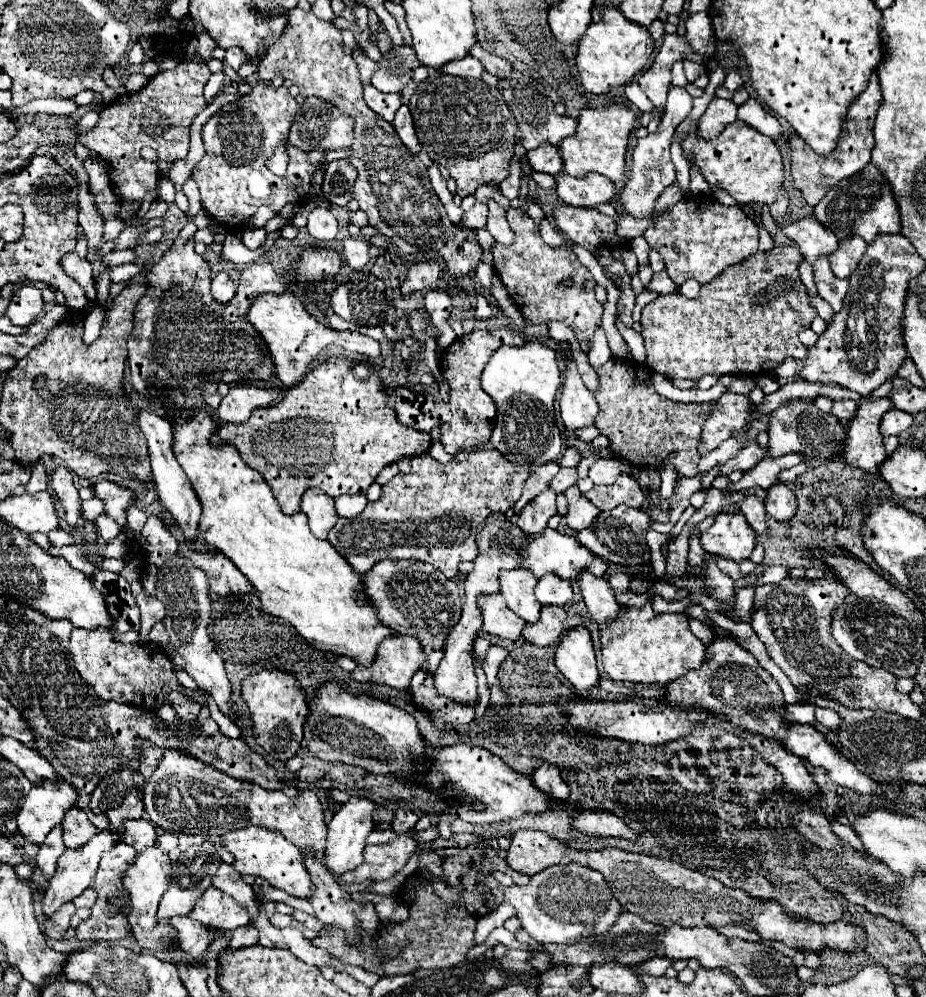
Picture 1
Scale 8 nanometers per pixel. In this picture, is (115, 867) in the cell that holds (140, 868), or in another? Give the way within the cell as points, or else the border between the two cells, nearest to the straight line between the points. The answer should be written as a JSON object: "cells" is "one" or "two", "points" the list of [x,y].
{"cells":"two","points":[[129,923],[130,893],[123,887],[122,878],[126,870],[129,870],[130,864],[134,861],[137,851]]}

